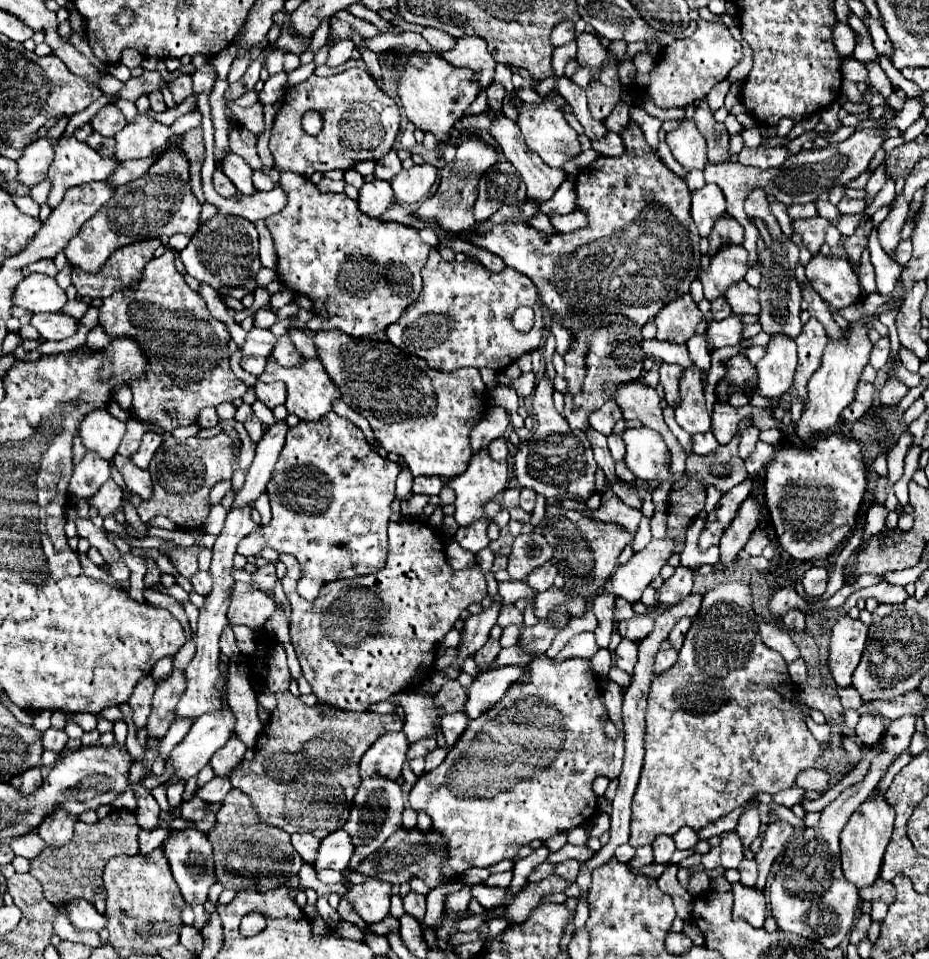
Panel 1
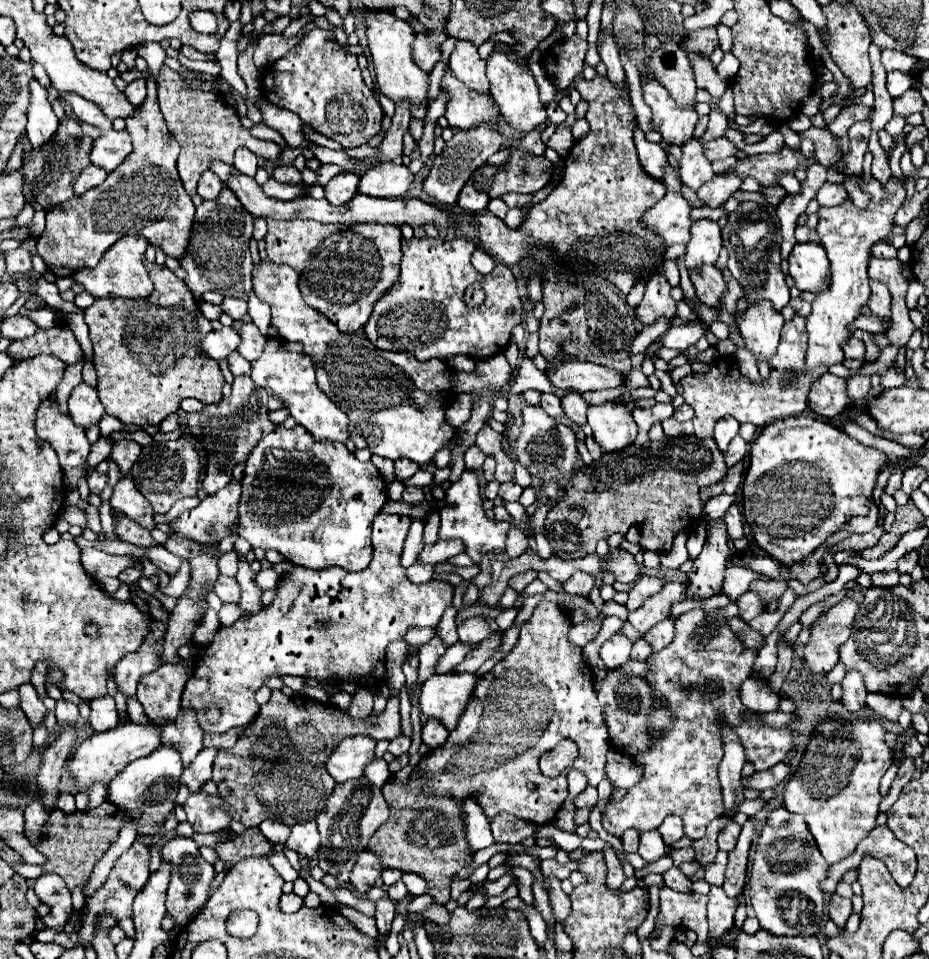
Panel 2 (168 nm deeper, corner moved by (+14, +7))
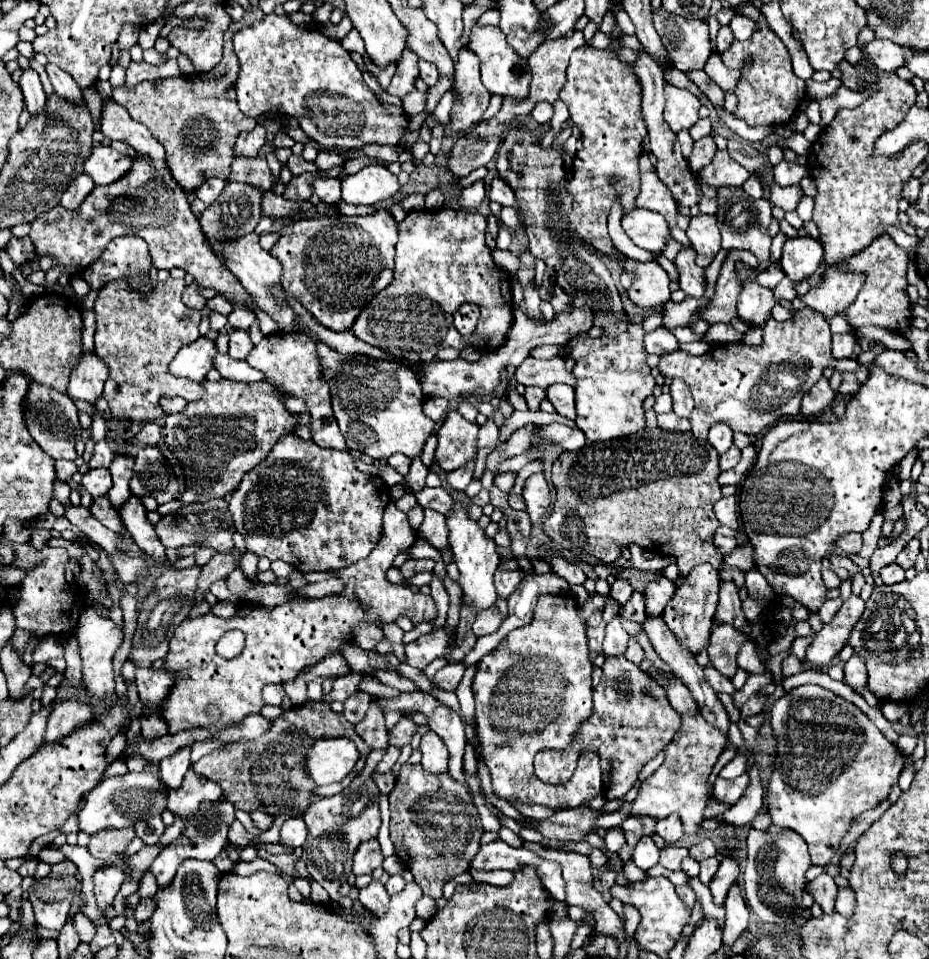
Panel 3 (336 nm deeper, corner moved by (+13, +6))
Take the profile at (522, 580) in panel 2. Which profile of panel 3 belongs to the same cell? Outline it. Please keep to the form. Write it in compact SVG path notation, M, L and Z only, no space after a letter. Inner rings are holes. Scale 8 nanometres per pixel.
M515 569L515 571L497 571L495 573L495 589L497 595L507 599L517 587L519 583L525 579L525 571L523 569Z

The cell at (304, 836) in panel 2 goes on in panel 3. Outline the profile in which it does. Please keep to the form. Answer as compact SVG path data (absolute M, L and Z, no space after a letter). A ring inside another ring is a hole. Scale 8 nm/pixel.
M289 817L281 827L281 845L285 847L301 847L307 839L307 825L301 817Z

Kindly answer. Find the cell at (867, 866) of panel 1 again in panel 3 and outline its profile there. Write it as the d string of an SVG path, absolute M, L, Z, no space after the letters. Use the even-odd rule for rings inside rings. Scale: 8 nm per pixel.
M801 685L785 693L775 701L769 715L777 737L777 765L767 795L773 825L795 829L807 841L811 861L815 865L827 865L839 851L839 843L847 835L855 815L861 815L887 799L891 785L903 769L905 757L863 711L819 685Z

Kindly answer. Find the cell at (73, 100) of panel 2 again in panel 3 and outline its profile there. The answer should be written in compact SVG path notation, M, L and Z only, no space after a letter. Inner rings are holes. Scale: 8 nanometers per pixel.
M51 63L45 69L47 69L49 81L51 81L51 85L53 85L53 89L55 89L55 93L59 97L63 97L63 99L67 99L67 101L71 101L75 105L83 105L85 103L79 85L73 81L73 77L69 77L69 73L65 73L63 69L59 69L59 67L51 65Z

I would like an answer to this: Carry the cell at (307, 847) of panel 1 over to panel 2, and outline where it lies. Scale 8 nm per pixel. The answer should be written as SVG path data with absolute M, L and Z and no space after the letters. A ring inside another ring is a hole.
M264 820L258 828L266 836L266 840L272 844L284 844L290 836L290 828L278 820Z

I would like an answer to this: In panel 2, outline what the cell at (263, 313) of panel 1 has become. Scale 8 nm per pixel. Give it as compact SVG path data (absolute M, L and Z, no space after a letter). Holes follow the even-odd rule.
M224 298L220 308L224 314L232 316L232 320L240 320L246 314L246 302L244 300L236 300L236 298Z

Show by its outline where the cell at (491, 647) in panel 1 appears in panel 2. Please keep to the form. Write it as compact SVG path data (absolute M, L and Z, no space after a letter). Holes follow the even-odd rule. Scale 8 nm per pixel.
M482 616L468 618L458 626L460 642L466 642L466 644L480 644L484 638L490 636L490 632L492 630L490 630L486 618L482 618Z

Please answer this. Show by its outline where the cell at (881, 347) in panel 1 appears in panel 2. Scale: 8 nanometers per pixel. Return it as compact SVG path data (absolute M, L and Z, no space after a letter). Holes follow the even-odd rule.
M856 338L848 340L848 344L844 344L844 356L848 360L852 360L852 358L864 358L864 344L860 340L856 340Z

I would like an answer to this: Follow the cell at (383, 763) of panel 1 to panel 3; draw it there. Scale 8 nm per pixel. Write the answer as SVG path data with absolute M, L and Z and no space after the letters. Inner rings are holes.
M347 737L321 739L307 751L307 771L317 785L329 785L343 781L359 761L359 749Z

